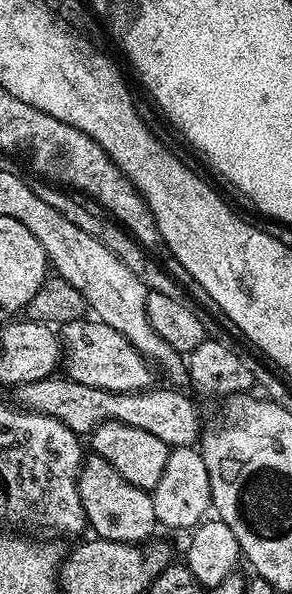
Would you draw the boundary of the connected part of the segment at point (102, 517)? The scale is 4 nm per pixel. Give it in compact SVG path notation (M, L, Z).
M87 455L82 458L77 476L79 498L86 524L100 541L144 542L157 529L153 499L145 489L133 487L117 473L110 463L101 457Z

